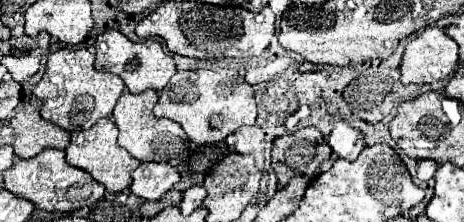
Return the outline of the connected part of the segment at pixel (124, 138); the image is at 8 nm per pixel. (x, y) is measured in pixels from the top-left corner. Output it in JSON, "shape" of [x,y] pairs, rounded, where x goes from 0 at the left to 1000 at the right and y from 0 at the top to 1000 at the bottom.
{"shape":[[[319,396],[302,423],[267,414],[254,441],[254,468],[241,505],[241,541],[250,550],[250,568],[259,586],[254,649],[267,658],[280,694],[289,694],[289,712],[302,730],[366,730],[366,739],[384,748],[409,694],[409,631],[401,622],[401,595],[388,559],[379,559],[362,532],[336,532],[328,514],[336,450],[341,450],[341,414],[328,396]]]}

